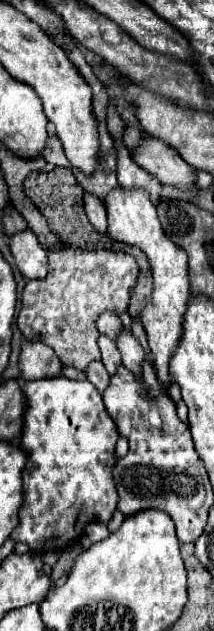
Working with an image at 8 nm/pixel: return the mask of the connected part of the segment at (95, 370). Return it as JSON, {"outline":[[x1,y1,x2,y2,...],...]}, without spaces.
{"outline":[[102,361,90,363,88,369,86,369,86,377,88,377,88,381,90,381,100,393,102,393,102,391,108,387,108,383,110,383,110,375,108,375,108,371,106,371,106,367,104,367]]}

